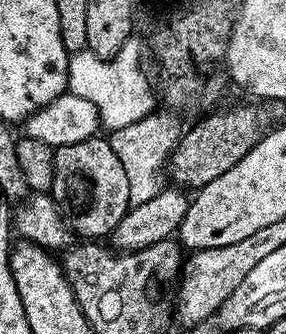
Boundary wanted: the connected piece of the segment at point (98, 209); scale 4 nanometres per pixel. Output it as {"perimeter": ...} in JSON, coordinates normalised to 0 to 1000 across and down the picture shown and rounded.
{"perimeter":[[[325,407],[287,419],[273,431],[231,431],[227,437],[192,440],[189,449],[189,539],[175,584],[192,611],[206,617],[210,638],[220,641],[227,662],[262,692],[269,704],[297,701],[308,719],[364,719],[392,698],[392,686],[441,647],[448,632],[451,542],[441,539],[437,512],[423,482],[399,461],[399,446],[374,410]]]}

